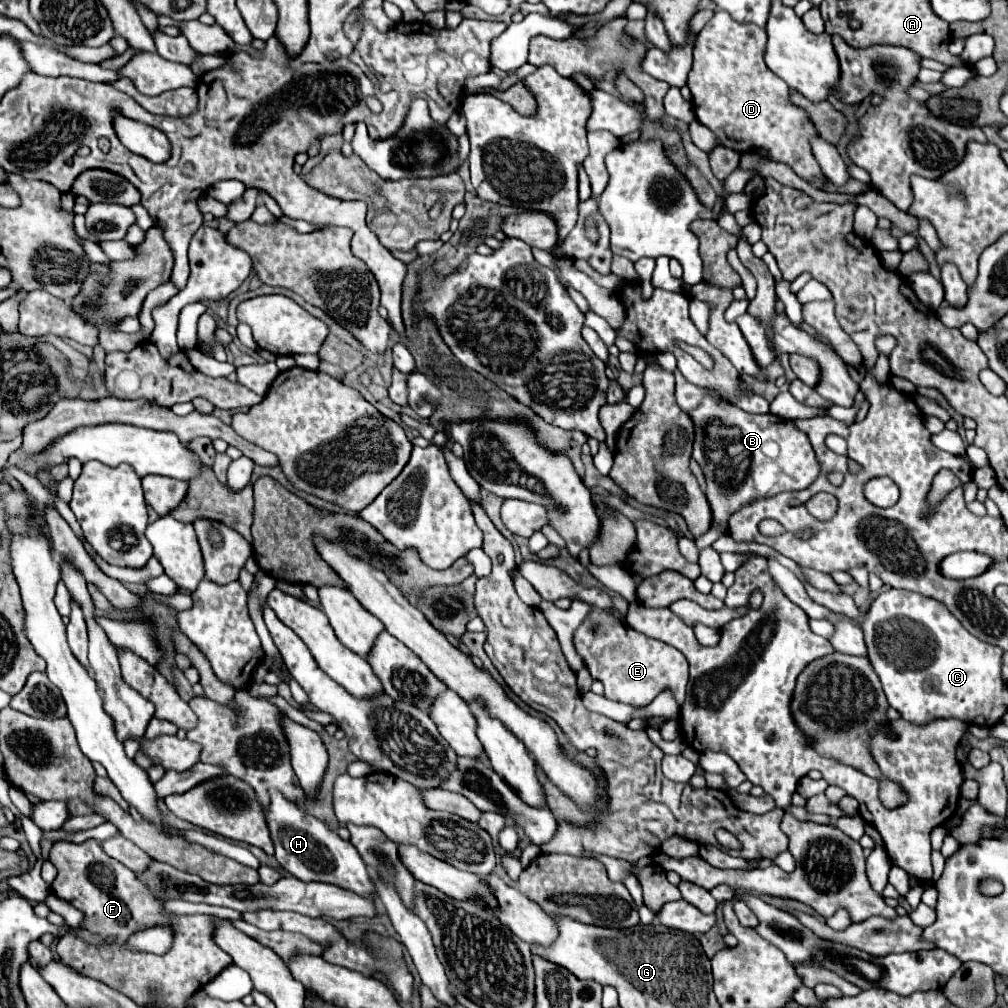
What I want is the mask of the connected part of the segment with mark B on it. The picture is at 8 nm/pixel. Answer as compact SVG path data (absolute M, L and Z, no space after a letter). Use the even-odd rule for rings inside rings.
M705 397L689 415L695 423L693 459L705 475L705 495L713 515L711 525L721 527L723 533L727 531L729 517L743 505L773 497L781 491L801 491L821 473L807 435L795 429L791 421L771 413L745 413L733 405L719 405L713 397Z

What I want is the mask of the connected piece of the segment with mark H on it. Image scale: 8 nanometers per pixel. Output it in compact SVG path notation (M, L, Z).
M277 791L271 793L271 805L265 809L265 815L275 843L275 859L285 871L301 881L323 881L341 889L351 889L361 897L377 899L375 883L369 877L357 849L349 841L343 841L335 831L327 829L319 819L305 813L301 807L285 801L285 797Z

